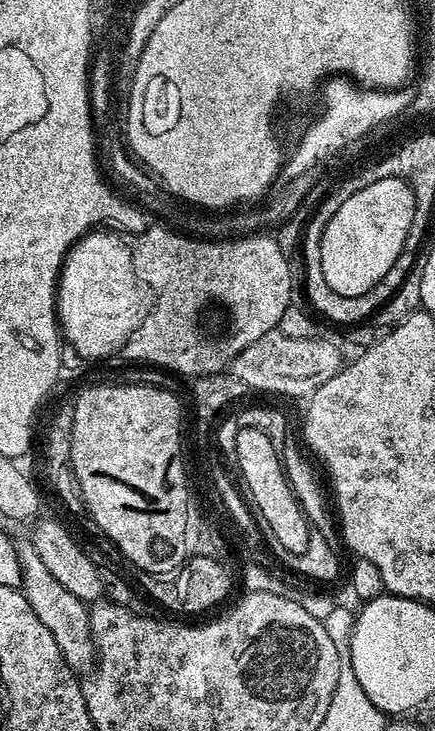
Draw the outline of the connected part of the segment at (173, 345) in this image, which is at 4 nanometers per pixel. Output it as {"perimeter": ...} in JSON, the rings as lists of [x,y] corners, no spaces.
{"perimeter":[[[149,226],[144,232],[144,240],[136,244],[136,268],[140,268],[140,276],[144,276],[144,280],[152,280],[152,288],[156,288],[156,296],[160,296],[160,308],[156,308],[156,316],[152,316],[152,320],[148,320],[148,324],[144,324],[144,328],[140,328],[136,336],[132,336],[132,344],[128,344],[128,362],[145,360],[148,364],[157,364],[160,368],[181,372],[184,376],[190,376],[189,378],[223,373],[231,365],[232,359],[242,354],[246,346],[250,346],[250,342],[258,342],[258,338],[262,338],[266,333],[279,329],[282,314],[286,314],[286,310],[293,303],[292,272],[288,269],[288,260],[284,257],[279,242],[272,236],[266,236],[270,234],[238,235],[236,239],[212,240],[193,238],[180,230],[173,231],[168,228]]]}

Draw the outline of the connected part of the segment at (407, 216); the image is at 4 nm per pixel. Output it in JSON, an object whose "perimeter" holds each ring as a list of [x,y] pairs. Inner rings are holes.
{"perimeter":[[[382,178],[378,182],[370,182],[370,186],[362,186],[362,190],[346,196],[342,206],[338,206],[338,214],[334,214],[330,222],[326,222],[322,234],[322,275],[326,278],[326,286],[347,296],[366,294],[366,290],[374,287],[402,254],[414,220],[415,204],[414,190],[398,178]]]}

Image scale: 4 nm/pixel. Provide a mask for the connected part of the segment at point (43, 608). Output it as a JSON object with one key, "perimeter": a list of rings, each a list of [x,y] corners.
{"perimeter":[[[31,542],[17,543],[16,553],[20,555],[22,591],[30,602],[34,614],[38,614],[38,618],[42,618],[42,622],[45,623],[46,630],[54,634],[54,642],[58,642],[58,650],[62,650],[64,660],[72,667],[72,671],[77,674],[83,673],[83,668],[87,669],[94,660],[94,645],[88,617],[89,605],[83,600],[74,598],[74,594],[70,594],[66,586],[60,585],[50,575],[50,570],[46,570],[42,558],[34,554],[34,546]]]}

